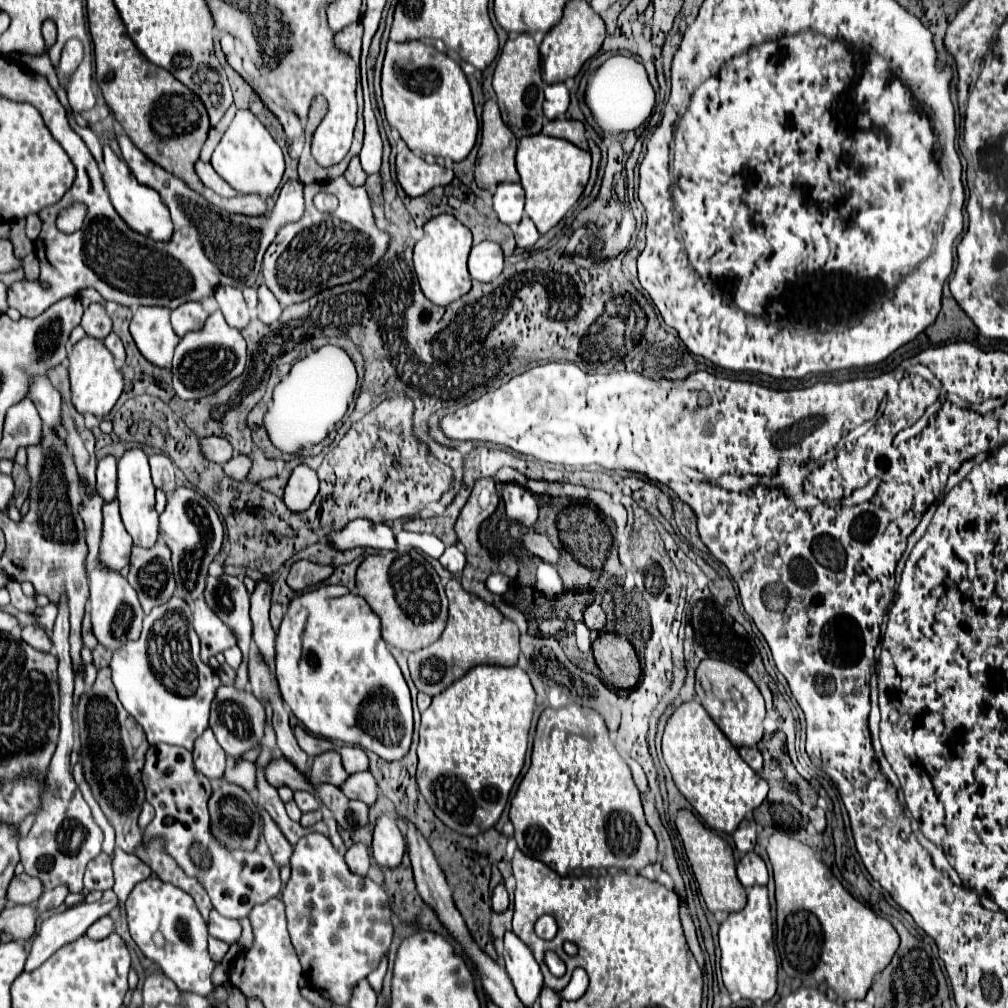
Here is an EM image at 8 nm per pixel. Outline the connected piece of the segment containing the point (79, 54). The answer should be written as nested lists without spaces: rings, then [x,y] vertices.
[[[69,40],[63,48],[63,54],[61,54],[61,62],[59,62],[59,68],[57,68],[57,76],[59,76],[59,82],[61,86],[65,88],[63,80],[67,80],[69,74],[73,74],[73,70],[79,66],[83,58],[83,46],[79,40]]]

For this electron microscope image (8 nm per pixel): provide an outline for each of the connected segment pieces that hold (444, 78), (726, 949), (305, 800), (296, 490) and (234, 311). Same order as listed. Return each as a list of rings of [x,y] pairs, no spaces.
[[[389,42],[383,62],[383,104],[389,124],[401,134],[411,152],[461,162],[475,146],[479,122],[471,88],[461,66],[447,54],[423,42]]]
[[[753,886],[747,894],[747,906],[741,912],[729,914],[718,931],[719,948],[721,948],[721,972],[723,984],[729,992],[737,992],[748,1000],[769,1002],[777,992],[777,956],[775,956],[774,922],[769,906],[768,890],[765,886]]]
[[[297,790],[295,792],[295,802],[297,802],[301,812],[313,812],[313,810],[319,810],[319,806],[321,806],[319,800],[307,790]]]
[[[299,464],[285,486],[283,502],[291,512],[303,512],[313,504],[317,490],[319,490],[319,478],[315,470],[311,470],[305,464]]]
[[[221,286],[217,288],[215,292],[215,300],[219,302],[219,308],[227,320],[227,324],[231,328],[237,328],[237,330],[243,330],[249,320],[251,320],[251,312],[245,304],[245,298],[241,294],[239,288],[233,288],[233,286]]]

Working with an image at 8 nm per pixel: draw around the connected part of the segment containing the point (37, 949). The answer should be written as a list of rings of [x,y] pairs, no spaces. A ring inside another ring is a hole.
[[[105,890],[103,898],[101,898],[99,902],[95,902],[95,904],[81,902],[81,904],[77,904],[77,906],[73,906],[73,908],[67,908],[65,912],[57,912],[57,914],[53,914],[53,916],[49,916],[47,920],[43,920],[39,932],[35,934],[35,938],[33,938],[33,942],[31,942],[31,950],[29,950],[29,956],[27,956],[27,962],[25,962],[25,972],[31,972],[31,970],[39,968],[39,966],[41,966],[47,958],[51,958],[61,946],[65,946],[65,944],[77,940],[79,936],[83,936],[85,930],[87,930],[95,920],[107,916],[115,906],[117,906],[117,896],[115,896],[115,892],[113,892],[113,890]]]

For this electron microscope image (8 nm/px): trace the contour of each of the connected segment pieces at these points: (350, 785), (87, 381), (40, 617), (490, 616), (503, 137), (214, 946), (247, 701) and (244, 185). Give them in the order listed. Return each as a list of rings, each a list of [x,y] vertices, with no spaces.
[[[371,772],[349,774],[339,788],[351,800],[361,800],[365,804],[373,804],[377,800],[377,782],[371,776]]]
[[[81,338],[71,354],[69,354],[69,382],[71,382],[71,402],[77,408],[77,412],[93,414],[93,416],[107,416],[115,402],[119,400],[123,392],[123,376],[115,368],[111,352],[105,348],[103,342],[95,338]]]
[[[47,604],[45,608],[37,608],[33,612],[33,616],[35,616],[35,622],[39,626],[43,626],[47,632],[51,632],[53,622],[55,622],[55,616],[57,616],[57,608],[55,608],[55,604]]]
[[[449,580],[445,586],[449,598],[449,622],[445,632],[431,646],[409,654],[411,678],[419,692],[435,696],[459,680],[467,670],[479,664],[515,666],[519,656],[519,628],[505,618],[495,606],[465,592],[459,580]]]
[[[489,100],[483,108],[483,118],[481,118],[481,146],[479,146],[477,162],[475,162],[477,186],[489,188],[489,186],[495,186],[499,182],[519,182],[519,172],[515,168],[515,152],[517,152],[517,138],[501,120],[497,102]]]
[[[209,938],[209,956],[211,960],[217,960],[217,964],[223,960],[223,956],[227,954],[229,946],[225,942],[219,942],[217,938]]]
[[[219,686],[215,692],[215,700],[211,702],[211,718],[209,726],[215,732],[217,742],[229,756],[239,756],[251,748],[257,748],[263,738],[267,714],[263,704],[255,698],[253,692],[239,692],[235,686]]]
[[[239,110],[235,114],[231,126],[223,134],[221,142],[217,144],[217,148],[211,156],[211,166],[239,194],[245,194],[245,196],[257,194],[261,198],[273,196],[273,192],[277,190],[277,186],[283,178],[283,172],[285,172],[283,152],[281,152],[279,144],[273,140],[273,136],[267,132],[267,128],[249,110]]]

